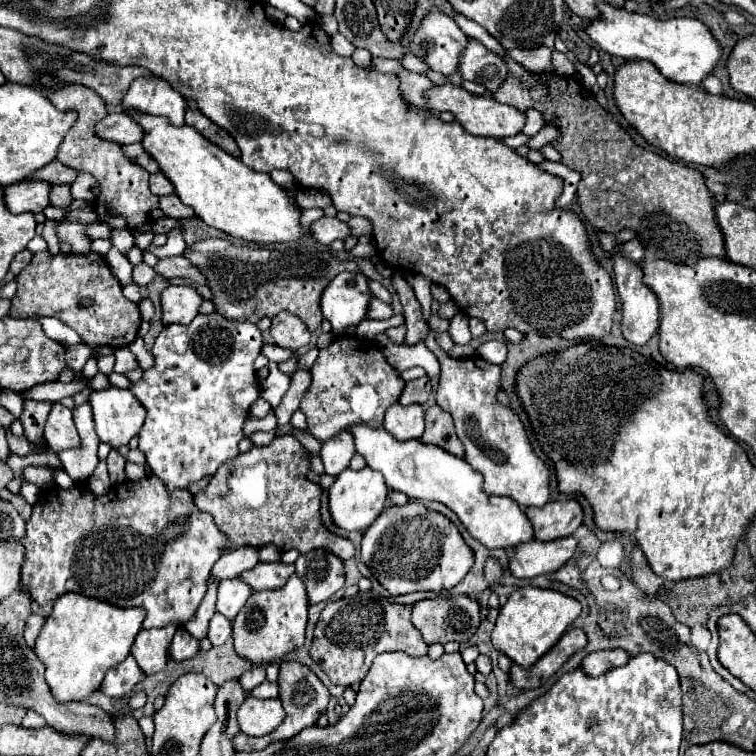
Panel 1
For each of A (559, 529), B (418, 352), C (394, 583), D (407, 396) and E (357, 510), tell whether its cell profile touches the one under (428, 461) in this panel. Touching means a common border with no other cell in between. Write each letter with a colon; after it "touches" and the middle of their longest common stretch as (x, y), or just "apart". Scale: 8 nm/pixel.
A: touches (530, 522)
B: apart
C: touches (416, 501)
D: apart
E: touches (382, 476)

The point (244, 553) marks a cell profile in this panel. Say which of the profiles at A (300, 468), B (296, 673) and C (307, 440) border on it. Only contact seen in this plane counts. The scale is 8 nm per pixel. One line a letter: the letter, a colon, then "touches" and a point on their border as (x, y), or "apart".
A: touches (243, 546)
B: apart
C: apart

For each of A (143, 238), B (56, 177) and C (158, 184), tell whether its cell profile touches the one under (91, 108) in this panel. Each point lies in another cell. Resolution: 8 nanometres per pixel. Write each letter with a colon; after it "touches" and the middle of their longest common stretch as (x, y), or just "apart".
A: touches (140, 225)
B: touches (66, 165)
C: touches (150, 189)

